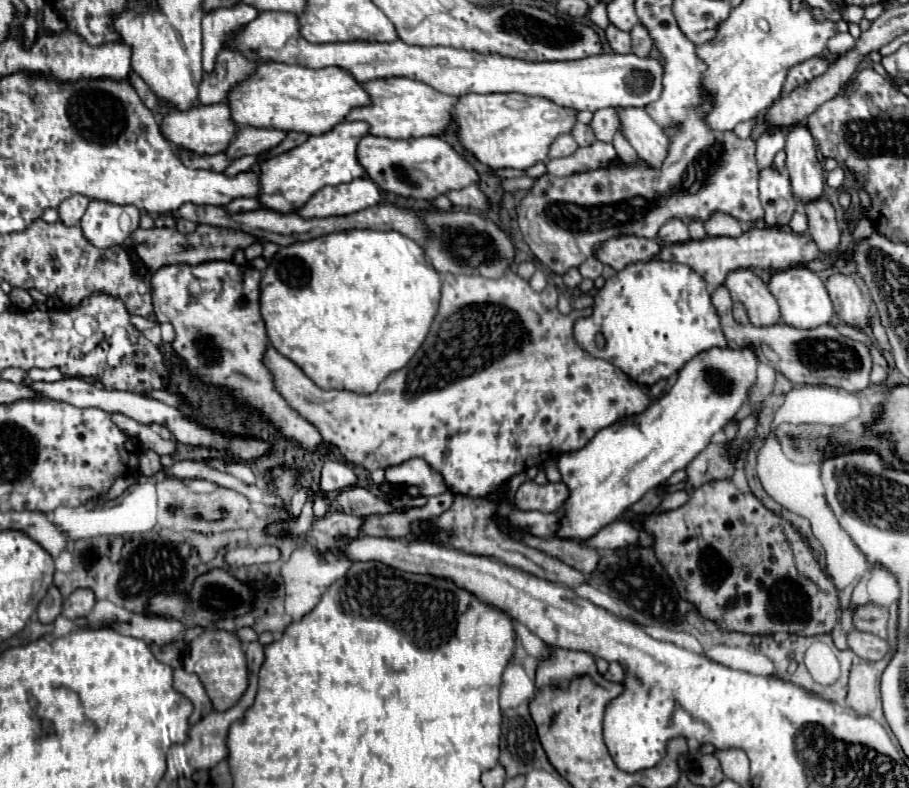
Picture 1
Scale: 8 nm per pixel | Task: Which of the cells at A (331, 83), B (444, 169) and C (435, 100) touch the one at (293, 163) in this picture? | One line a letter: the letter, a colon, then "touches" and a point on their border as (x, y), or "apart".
A: touches (328, 131)
B: touches (358, 157)
C: touches (361, 120)

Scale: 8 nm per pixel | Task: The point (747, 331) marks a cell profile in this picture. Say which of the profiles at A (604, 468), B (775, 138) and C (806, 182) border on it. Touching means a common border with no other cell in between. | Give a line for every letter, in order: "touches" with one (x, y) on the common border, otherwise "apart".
A: touches (747, 344)
B: apart
C: apart

